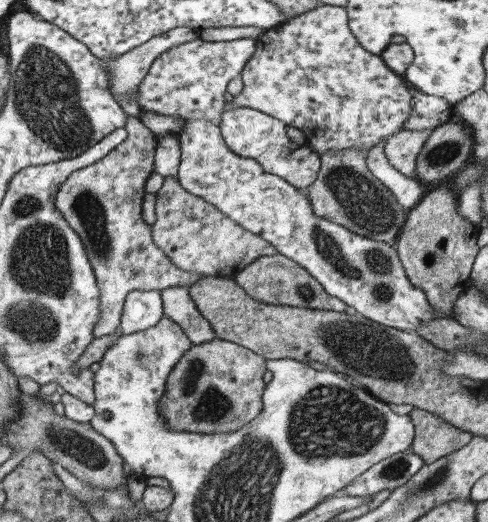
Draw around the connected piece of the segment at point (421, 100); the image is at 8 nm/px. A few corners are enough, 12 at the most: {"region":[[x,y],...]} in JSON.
{"region":[[410,85],[412,111],[405,130],[432,130],[454,112],[448,100]]}

